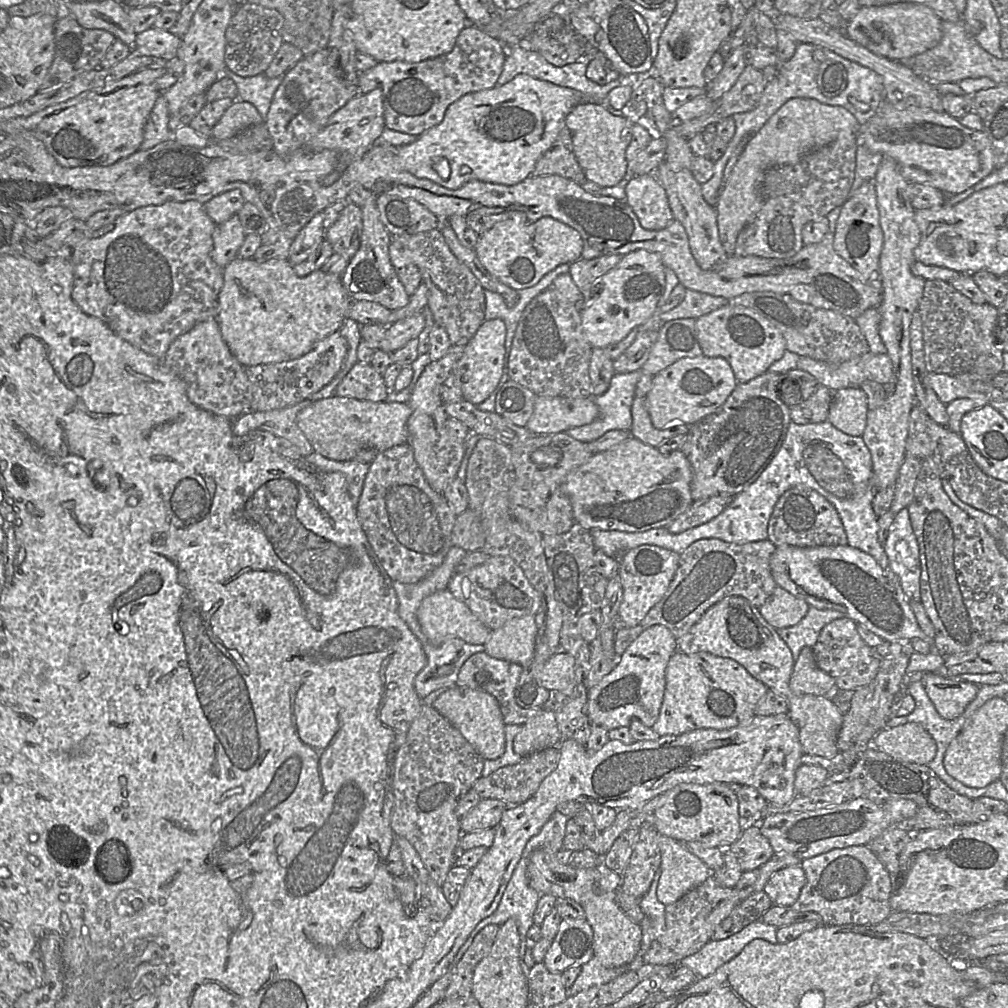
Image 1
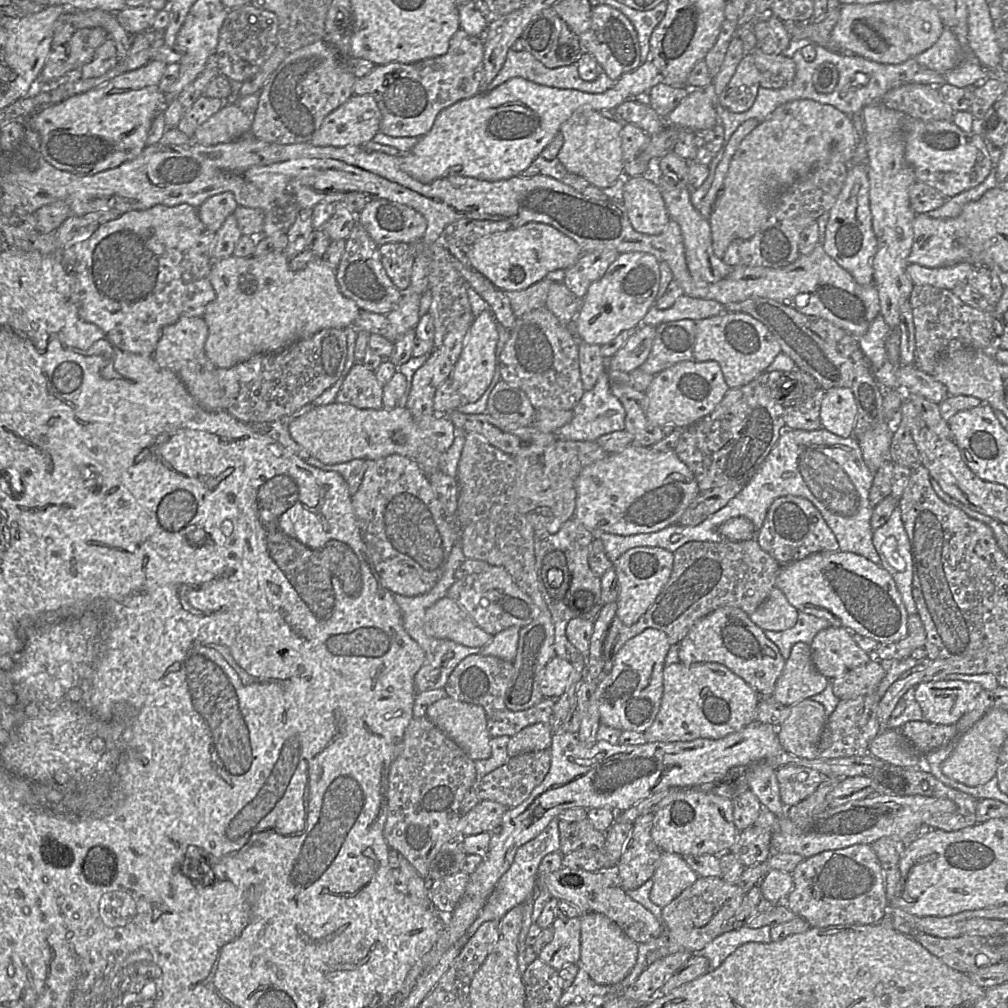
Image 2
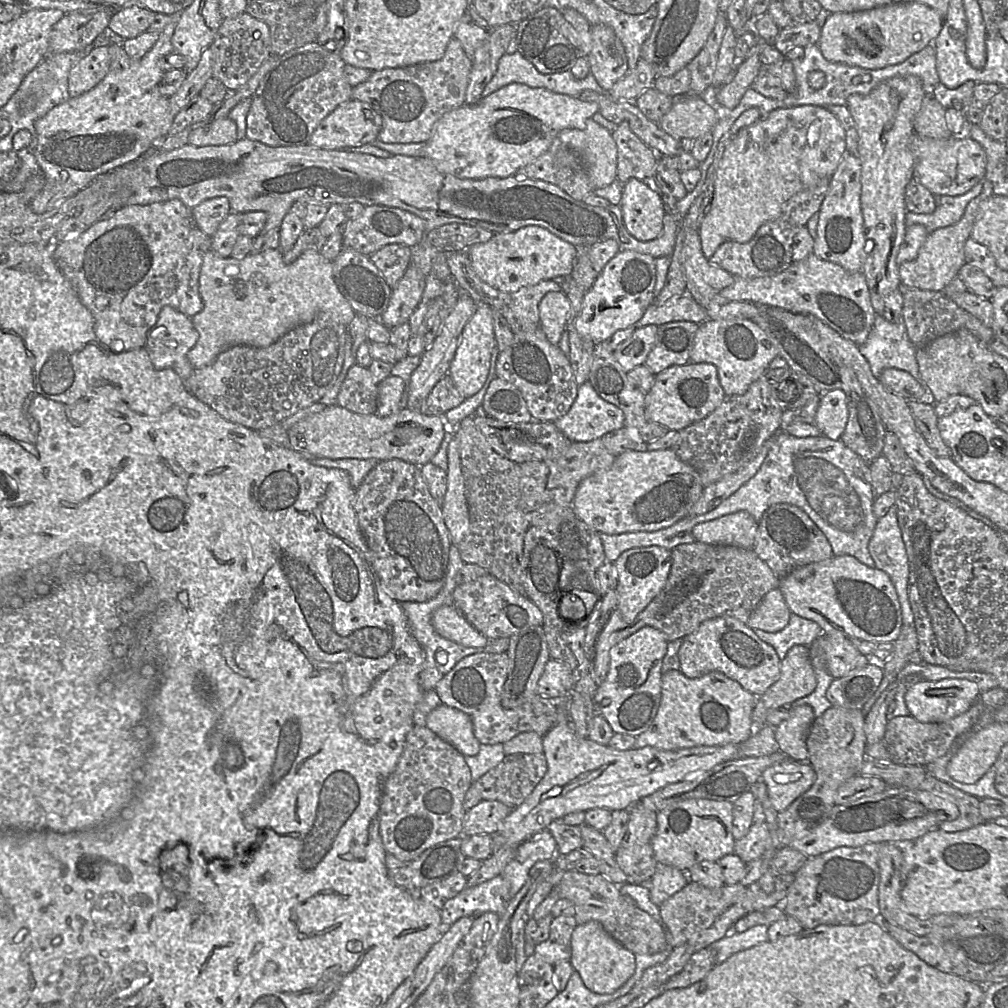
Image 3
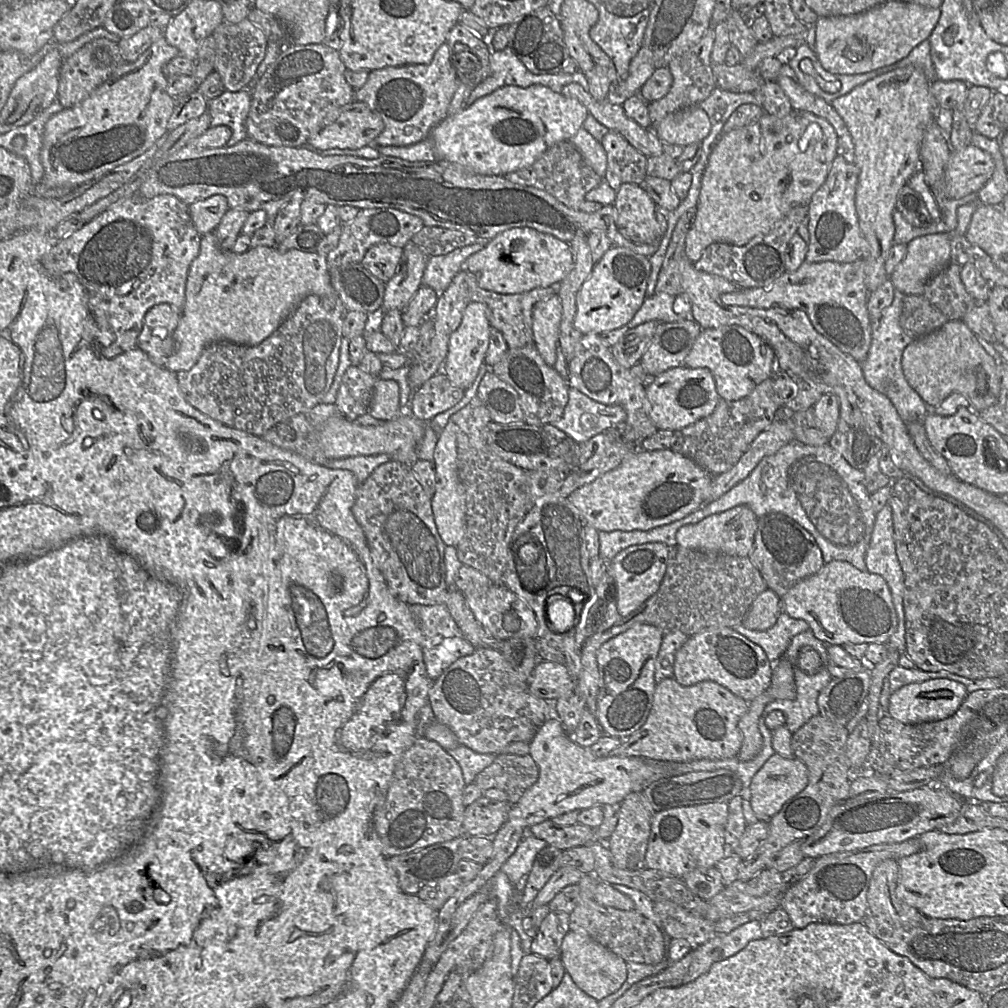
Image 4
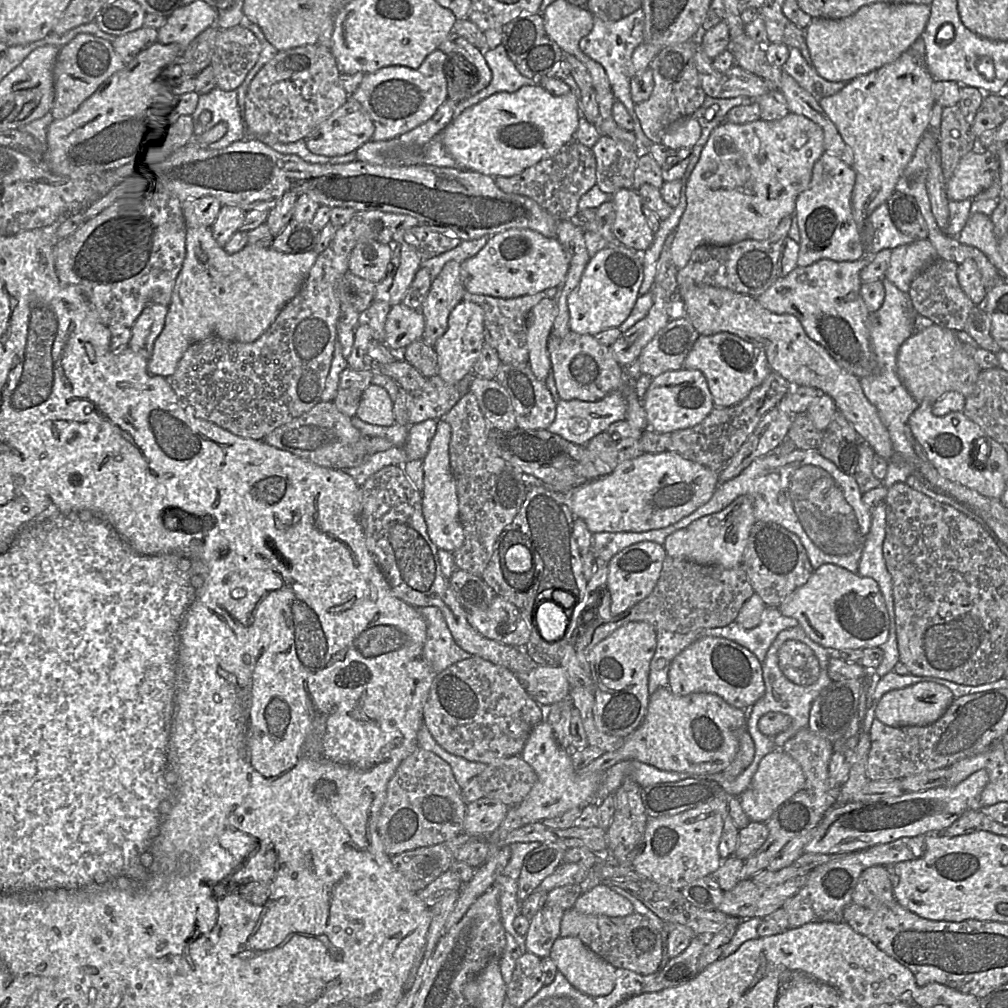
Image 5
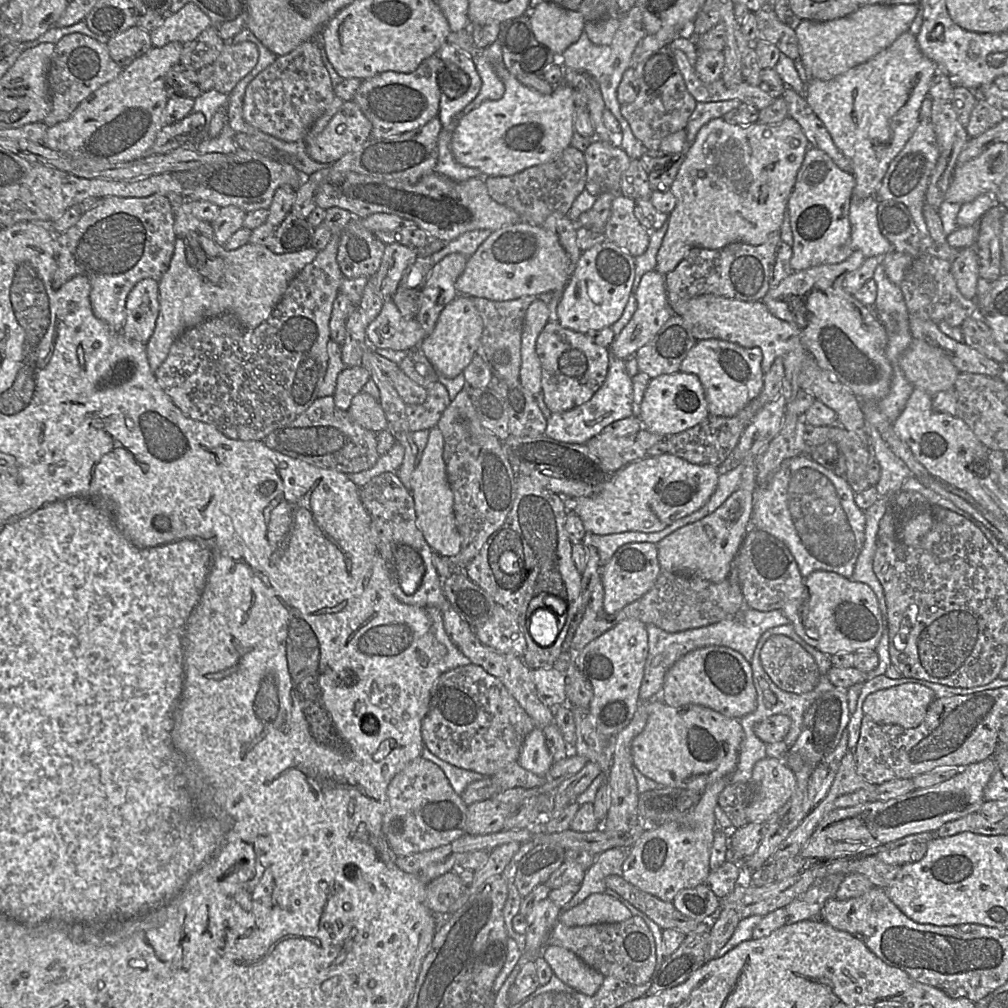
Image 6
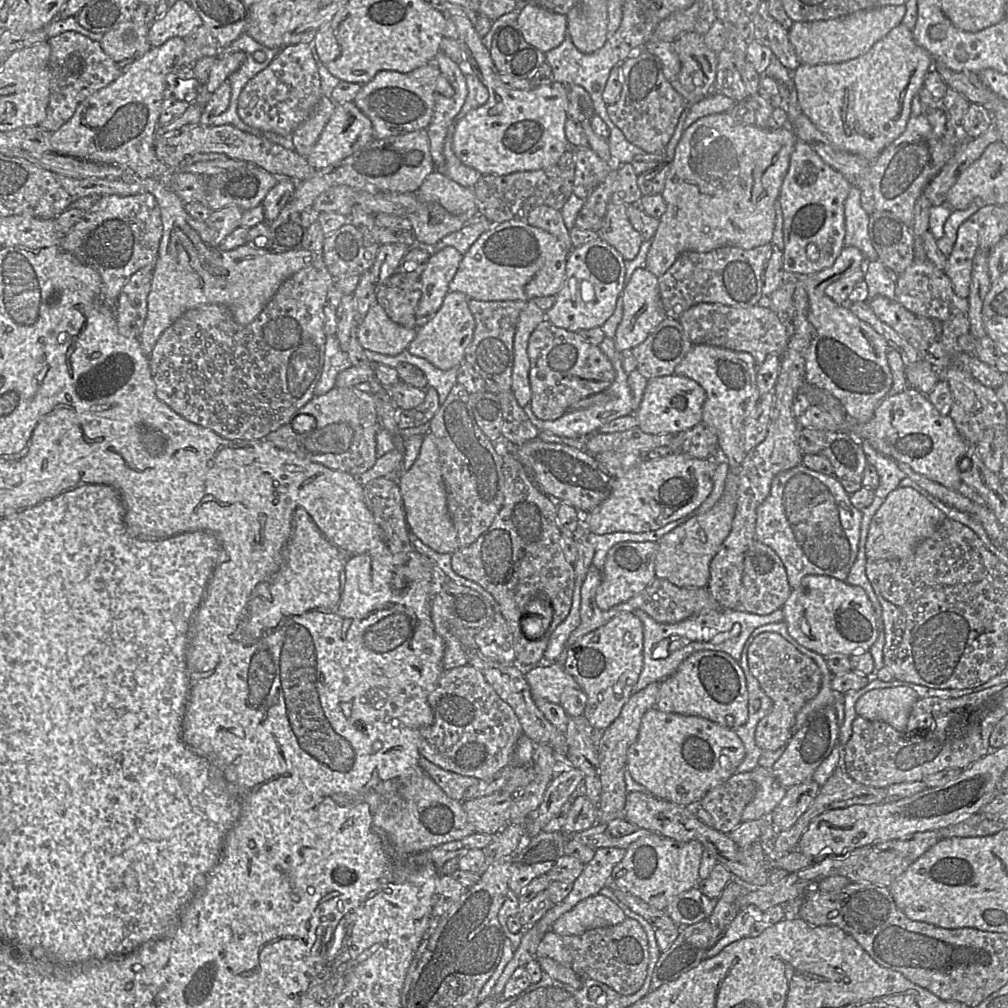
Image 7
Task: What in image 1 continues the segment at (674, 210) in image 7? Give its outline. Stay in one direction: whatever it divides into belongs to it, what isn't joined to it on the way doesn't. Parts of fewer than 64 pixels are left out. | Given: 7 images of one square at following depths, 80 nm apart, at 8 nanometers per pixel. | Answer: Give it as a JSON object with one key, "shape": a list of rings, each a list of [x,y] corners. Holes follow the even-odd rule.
{"shape":[[[793,98],[781,106],[756,134],[749,137],[715,206],[719,238],[727,255],[733,253],[740,231],[762,207],[761,178],[765,170],[796,164],[806,154],[835,141],[841,132],[859,134],[859,123],[847,109],[823,104],[813,98]]]}

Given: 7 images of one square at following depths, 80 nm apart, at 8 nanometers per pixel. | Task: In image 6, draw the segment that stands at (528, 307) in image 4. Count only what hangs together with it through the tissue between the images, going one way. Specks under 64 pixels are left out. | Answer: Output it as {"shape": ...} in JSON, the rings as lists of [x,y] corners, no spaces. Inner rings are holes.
{"shape":[[[529,295],[507,301],[495,301],[483,297],[470,297],[483,321],[483,332],[477,355],[481,356],[491,369],[495,380],[519,383],[521,366],[521,336],[526,311],[530,304],[538,300],[537,295]]]}

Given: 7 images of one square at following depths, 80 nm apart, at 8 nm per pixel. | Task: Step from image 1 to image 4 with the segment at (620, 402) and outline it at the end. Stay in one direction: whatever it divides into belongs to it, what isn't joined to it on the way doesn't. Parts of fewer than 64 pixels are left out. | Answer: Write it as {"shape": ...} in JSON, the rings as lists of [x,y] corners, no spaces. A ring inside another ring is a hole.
{"shape":[[[570,388],[563,414],[551,424],[576,443],[583,443],[625,420],[626,411],[620,405],[596,402],[579,390]]]}

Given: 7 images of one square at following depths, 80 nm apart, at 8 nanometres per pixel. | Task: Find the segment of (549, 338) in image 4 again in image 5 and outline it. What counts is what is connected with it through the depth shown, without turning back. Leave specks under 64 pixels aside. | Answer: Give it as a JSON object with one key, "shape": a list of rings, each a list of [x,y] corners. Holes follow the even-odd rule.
{"shape":[[[549,298],[539,301],[527,316],[528,364],[535,377],[544,382],[550,372],[547,343],[555,317],[556,305]]]}

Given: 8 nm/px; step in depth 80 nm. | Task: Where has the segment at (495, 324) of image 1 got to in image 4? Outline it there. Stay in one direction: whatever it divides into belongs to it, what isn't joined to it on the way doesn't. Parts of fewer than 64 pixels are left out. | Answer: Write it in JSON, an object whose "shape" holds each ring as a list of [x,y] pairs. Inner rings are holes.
{"shape":[[[471,302],[463,312],[459,327],[450,336],[448,352],[441,372],[448,377],[453,385],[461,389],[465,390],[472,385],[484,363],[490,338],[488,318],[489,310],[484,303]]]}

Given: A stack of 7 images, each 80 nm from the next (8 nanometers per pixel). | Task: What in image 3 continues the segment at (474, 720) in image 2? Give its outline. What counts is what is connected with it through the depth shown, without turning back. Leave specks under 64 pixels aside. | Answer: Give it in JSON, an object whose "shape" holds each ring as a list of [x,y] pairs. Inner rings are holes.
{"shape":[[[441,703],[428,714],[425,726],[441,739],[454,746],[463,756],[475,756],[480,750],[481,744],[474,736],[470,717],[458,709]]]}

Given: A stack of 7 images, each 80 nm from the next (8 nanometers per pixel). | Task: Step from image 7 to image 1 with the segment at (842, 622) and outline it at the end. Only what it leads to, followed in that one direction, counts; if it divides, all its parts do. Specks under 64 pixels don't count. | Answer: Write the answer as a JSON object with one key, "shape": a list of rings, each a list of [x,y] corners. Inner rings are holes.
{"shape":[[[847,544],[809,548],[778,546],[770,558],[770,570],[778,587],[803,599],[810,607],[844,613],[884,641],[908,642],[914,638],[926,641],[927,636],[919,627],[896,575],[857,548]]]}

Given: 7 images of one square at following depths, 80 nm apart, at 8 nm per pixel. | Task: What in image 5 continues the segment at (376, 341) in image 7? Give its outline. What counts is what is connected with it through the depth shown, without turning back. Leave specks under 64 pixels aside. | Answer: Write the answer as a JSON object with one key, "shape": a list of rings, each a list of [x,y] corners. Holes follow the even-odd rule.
{"shape":[[[403,303],[390,307],[385,322],[385,335],[381,343],[390,349],[405,349],[422,338],[425,319],[420,310],[411,309]]]}

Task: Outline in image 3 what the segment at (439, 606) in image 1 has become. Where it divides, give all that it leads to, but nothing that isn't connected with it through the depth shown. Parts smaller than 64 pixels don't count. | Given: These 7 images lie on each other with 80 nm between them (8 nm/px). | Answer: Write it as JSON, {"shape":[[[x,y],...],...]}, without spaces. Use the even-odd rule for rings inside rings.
{"shape":[[[454,605],[439,607],[431,619],[435,631],[440,636],[462,646],[485,648],[489,642]]]}

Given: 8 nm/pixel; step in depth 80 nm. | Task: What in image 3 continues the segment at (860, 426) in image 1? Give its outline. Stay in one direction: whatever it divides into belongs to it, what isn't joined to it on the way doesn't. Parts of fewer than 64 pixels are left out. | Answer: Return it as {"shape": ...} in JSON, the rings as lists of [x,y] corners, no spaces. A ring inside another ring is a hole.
{"shape":[[[832,390],[821,394],[816,423],[822,435],[832,440],[840,439],[847,421],[848,407],[844,391]]]}

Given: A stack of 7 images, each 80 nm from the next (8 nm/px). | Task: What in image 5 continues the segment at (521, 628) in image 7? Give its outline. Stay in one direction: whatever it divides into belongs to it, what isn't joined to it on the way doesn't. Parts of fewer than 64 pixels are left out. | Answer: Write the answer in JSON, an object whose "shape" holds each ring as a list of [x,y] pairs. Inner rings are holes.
{"shape":[[[527,480],[525,500],[514,520],[506,526],[498,536],[491,560],[481,576],[481,578],[494,590],[496,595],[513,603],[520,610],[531,630],[529,641],[525,645],[525,651],[537,666],[560,666],[564,648],[569,643],[569,639],[563,639],[567,629],[565,626],[563,627],[563,637],[560,639],[548,642],[541,637],[535,622],[535,614],[538,605],[553,600],[551,597],[559,595],[561,592],[567,592],[569,596],[574,598],[574,602],[567,603],[568,606],[571,606],[572,610],[574,610],[576,598],[580,597],[580,593],[586,594],[587,592],[588,581],[585,579],[582,571],[581,550],[577,545],[573,533],[573,522],[575,518],[576,517],[569,508],[569,496],[566,496],[562,492],[549,490],[545,485],[531,485]],[[515,545],[524,545],[528,547],[533,555],[533,567],[522,574],[512,573],[506,568],[504,562],[505,553]],[[544,590],[552,591],[551,595],[545,596],[545,598],[541,597],[540,593]],[[557,590],[560,591],[555,594],[555,591]]]}

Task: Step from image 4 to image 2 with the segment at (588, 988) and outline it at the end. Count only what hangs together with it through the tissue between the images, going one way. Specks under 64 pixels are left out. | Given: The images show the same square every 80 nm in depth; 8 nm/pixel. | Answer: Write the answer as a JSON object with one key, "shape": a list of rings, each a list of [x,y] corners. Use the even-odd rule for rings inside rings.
{"shape":[[[587,913],[581,916],[581,955],[577,965],[599,985],[614,985],[624,980],[634,968],[639,944],[603,914]]]}

